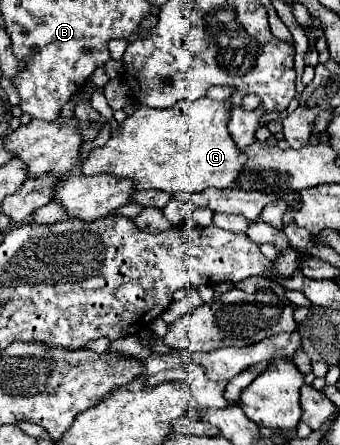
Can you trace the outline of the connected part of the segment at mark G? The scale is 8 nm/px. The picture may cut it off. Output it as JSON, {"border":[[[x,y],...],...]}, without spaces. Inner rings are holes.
{"border":[[[208,96],[200,100],[180,100],[172,108],[156,110],[140,106],[124,122],[118,134],[112,134],[102,148],[94,148],[80,170],[86,176],[112,174],[134,180],[134,190],[162,190],[168,194],[200,192],[208,186],[230,188],[244,164],[242,150],[236,150],[226,124],[230,118],[230,100],[216,102]]]}

